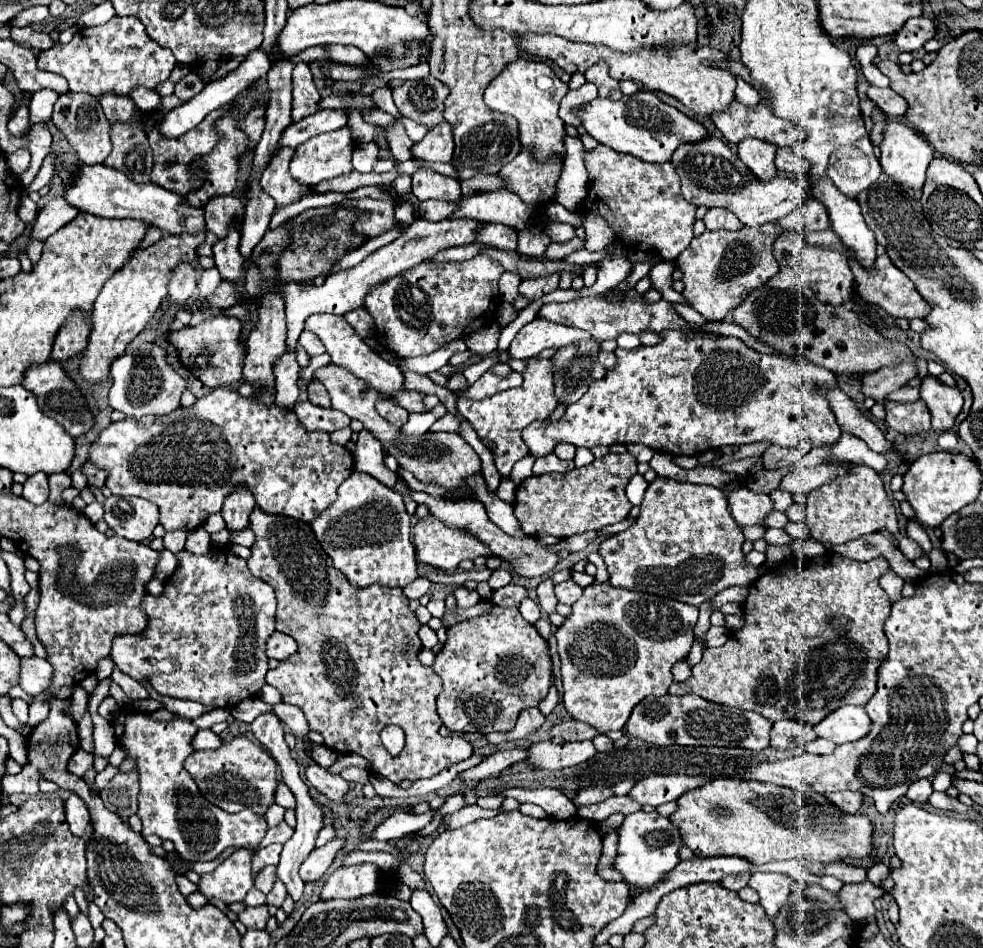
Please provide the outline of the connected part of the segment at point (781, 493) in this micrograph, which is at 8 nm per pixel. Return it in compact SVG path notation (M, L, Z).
M776 489L769 496L773 500L774 509L777 511L785 512L793 504L792 495L787 491Z

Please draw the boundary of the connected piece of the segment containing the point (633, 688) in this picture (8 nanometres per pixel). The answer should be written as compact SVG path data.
M607 582L605 584L597 584L597 586L587 586L583 590L583 596L571 606L573 608L573 614L567 616L565 624L555 632L557 636L557 642L559 642L559 656L561 656L561 680L563 680L563 702L565 702L565 710L575 718L575 720L581 720L589 726L593 726L597 732L605 734L609 730L621 730L625 726L625 722L629 720L635 704L639 704L643 698L647 696L665 696L671 682L673 682L673 674L671 674L671 668L675 662L683 660L689 650L691 650L691 644L693 644L693 626L697 622L697 616L699 616L699 610L689 606L689 604L683 604L683 602L677 602L673 598L663 598L663 596L655 596L655 594L645 594L645 592L629 592L629 590L619 590L619 588L613 588L609 586Z

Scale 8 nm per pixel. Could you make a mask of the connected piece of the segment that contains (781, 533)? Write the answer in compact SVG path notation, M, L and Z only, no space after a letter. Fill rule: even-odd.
M767 528L765 530L765 542L769 544L769 546L783 546L783 544L787 544L791 538L789 538L789 534L785 532L785 530L777 530L777 528Z

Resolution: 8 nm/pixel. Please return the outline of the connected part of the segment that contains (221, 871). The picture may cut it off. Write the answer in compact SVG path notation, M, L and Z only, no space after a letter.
M235 850L211 874L201 874L201 880L197 882L199 892L209 900L215 898L225 904L243 902L247 892L253 888L251 858L253 852Z

